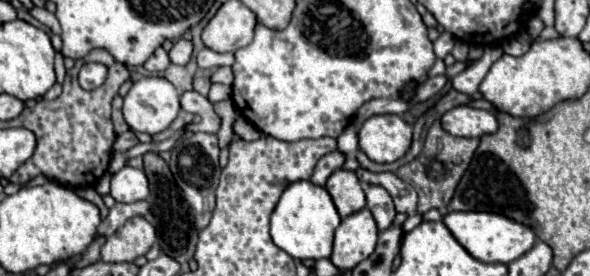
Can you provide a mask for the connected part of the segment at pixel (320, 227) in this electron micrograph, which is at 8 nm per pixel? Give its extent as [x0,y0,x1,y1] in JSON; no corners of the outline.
[270,182,340,260]

